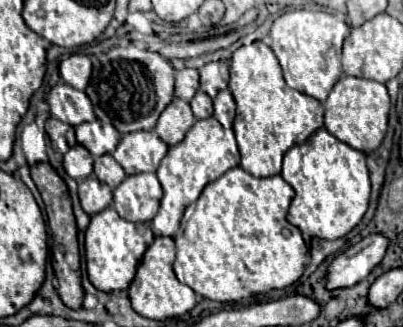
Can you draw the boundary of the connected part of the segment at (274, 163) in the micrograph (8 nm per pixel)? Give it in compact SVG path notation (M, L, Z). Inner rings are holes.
M260 40L240 46L232 54L228 88L236 100L236 118L232 128L242 156L240 168L256 178L280 174L284 152L296 144L304 144L312 132L324 126L322 102L288 88L274 52Z

